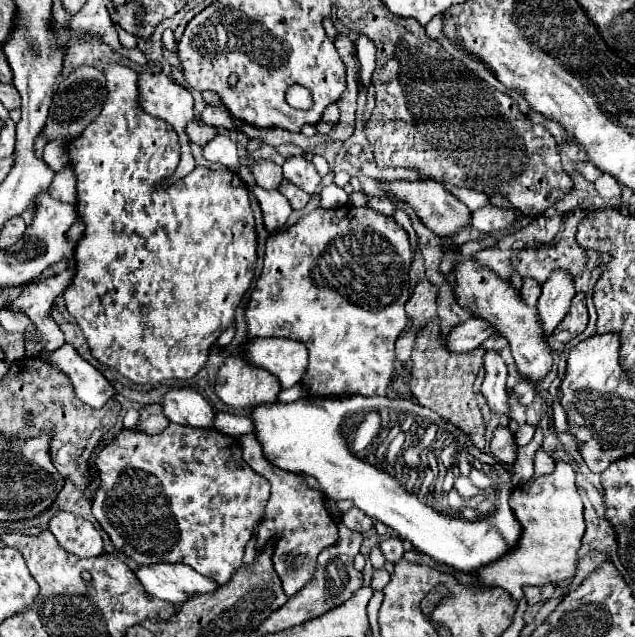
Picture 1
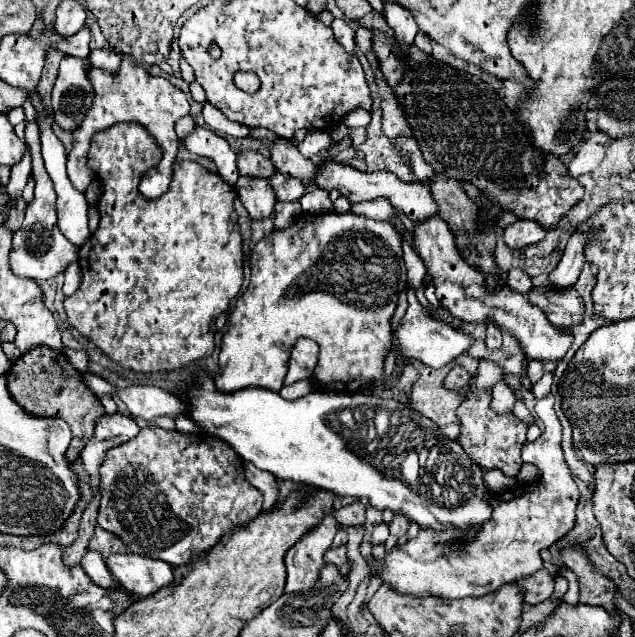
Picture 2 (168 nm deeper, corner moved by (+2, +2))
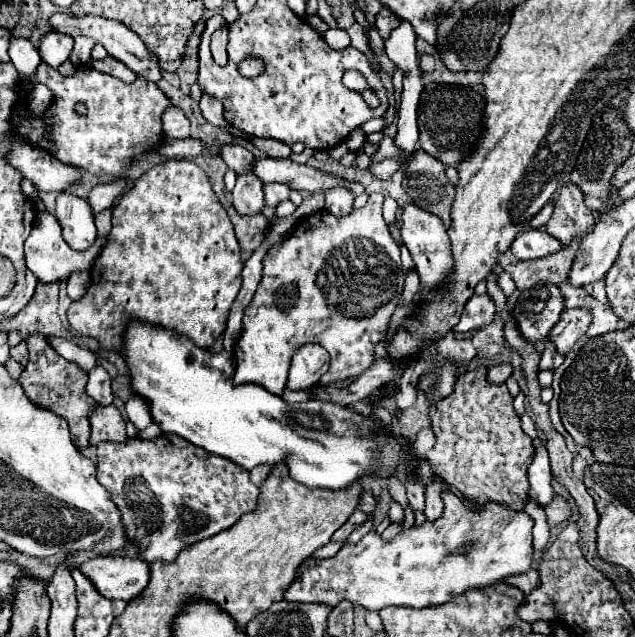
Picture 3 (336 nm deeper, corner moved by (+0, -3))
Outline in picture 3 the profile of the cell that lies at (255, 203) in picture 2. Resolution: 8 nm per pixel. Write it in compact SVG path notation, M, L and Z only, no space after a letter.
M254 173L238 175L236 187L232 189L232 205L240 215L258 215L262 213L266 201L262 193L262 181Z

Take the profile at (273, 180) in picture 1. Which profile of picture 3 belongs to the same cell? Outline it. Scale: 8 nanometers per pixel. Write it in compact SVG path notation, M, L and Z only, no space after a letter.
M226 145L226 149L222 149L222 159L238 175L250 171L254 167L254 161L256 161L256 157L240 145Z

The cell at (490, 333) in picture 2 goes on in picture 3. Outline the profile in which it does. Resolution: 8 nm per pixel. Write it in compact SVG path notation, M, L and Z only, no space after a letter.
M472 295L460 315L458 325L452 329L454 332L466 333L474 329L480 329L488 323L494 321L496 315L496 307L494 301L490 301L488 295Z

